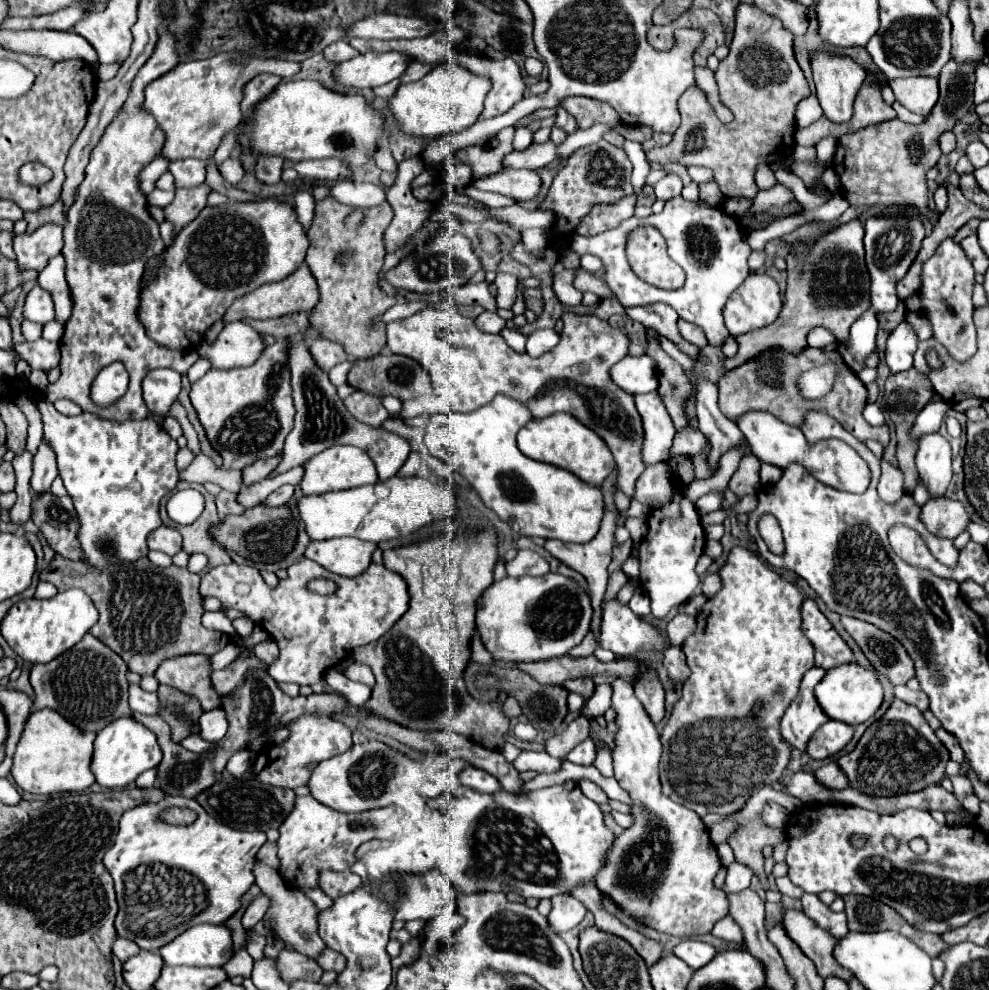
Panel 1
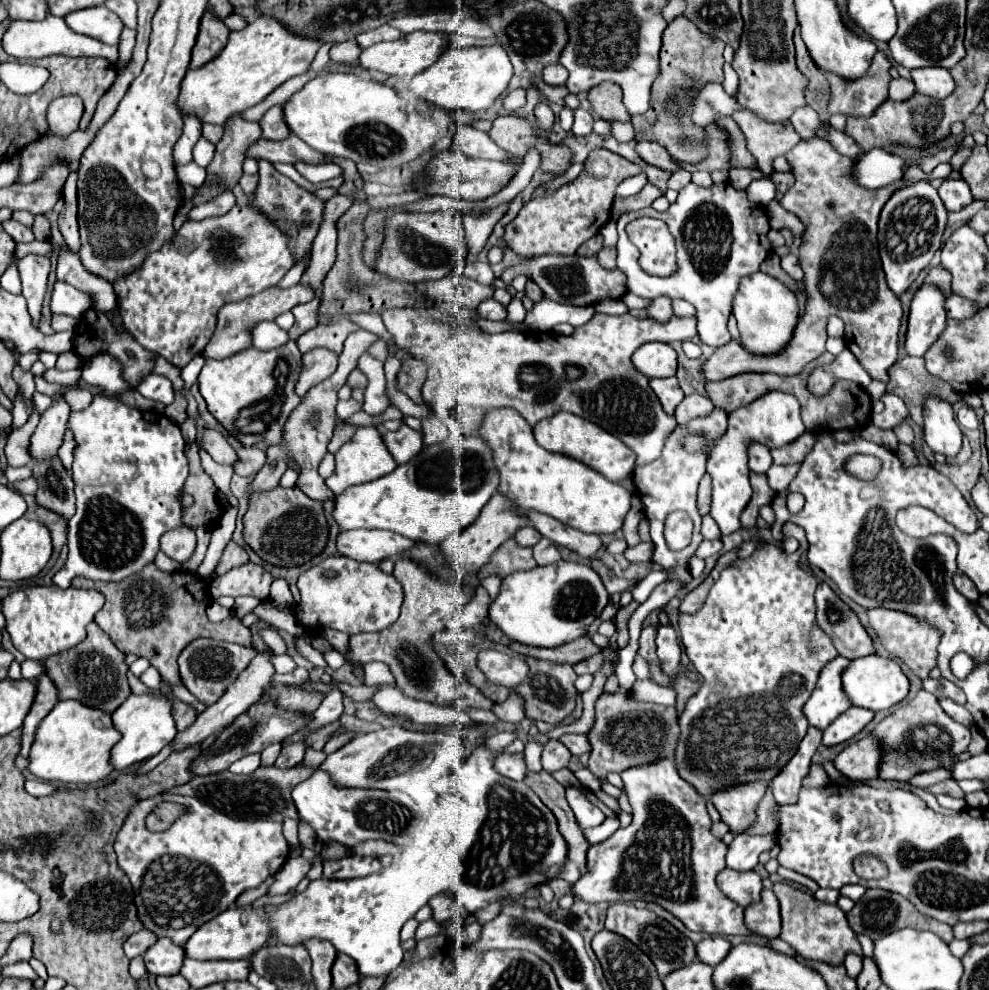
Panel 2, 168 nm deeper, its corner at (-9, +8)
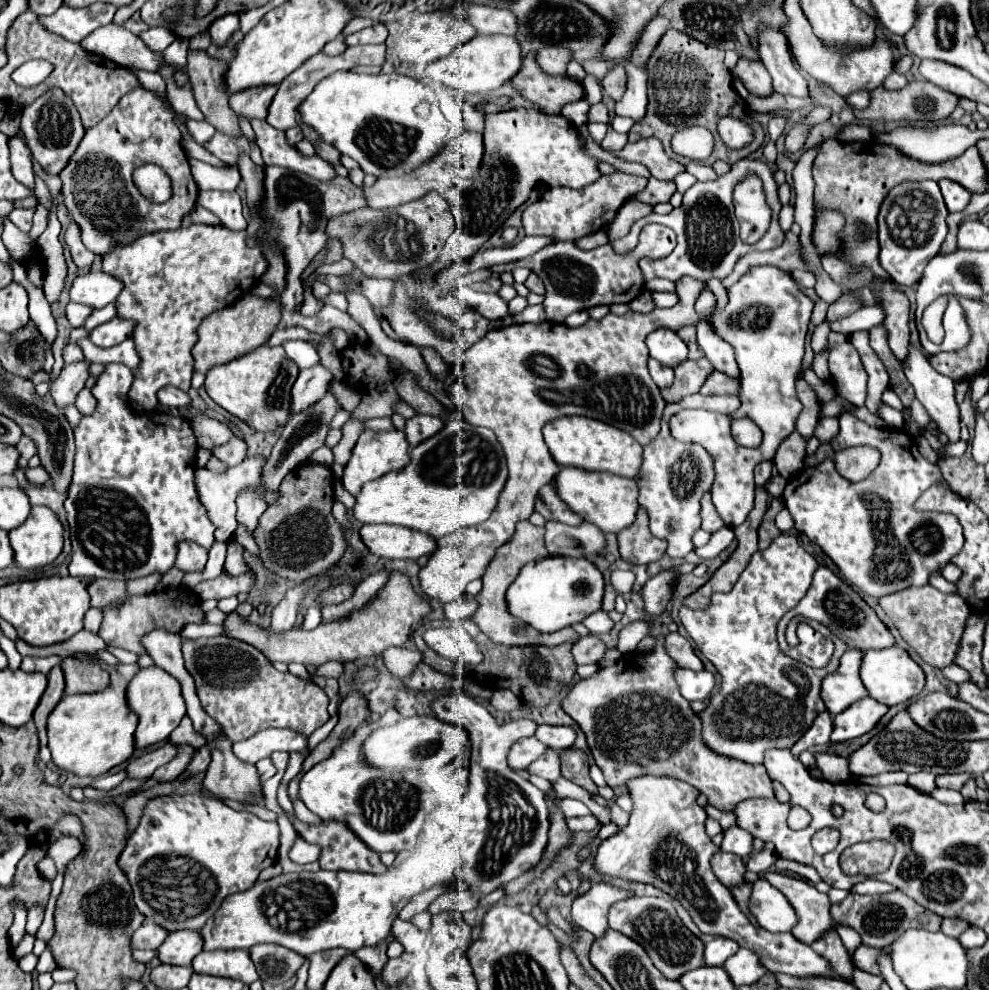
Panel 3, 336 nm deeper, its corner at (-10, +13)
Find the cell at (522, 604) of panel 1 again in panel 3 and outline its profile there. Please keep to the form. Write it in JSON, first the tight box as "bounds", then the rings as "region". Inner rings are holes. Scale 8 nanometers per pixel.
{"bounds":[506,557,604,633],"region":[[[546,557],[520,569],[516,581],[506,591],[508,611],[532,625],[540,633],[556,633],[584,621],[590,613],[602,609],[604,579],[594,563],[574,557]]]}

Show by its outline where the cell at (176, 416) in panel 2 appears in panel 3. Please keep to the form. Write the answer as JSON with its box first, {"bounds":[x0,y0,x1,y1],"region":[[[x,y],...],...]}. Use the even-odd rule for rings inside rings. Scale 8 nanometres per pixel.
{"bounds":[102,225,270,413],"region":[[[190,225],[186,229],[174,229],[174,231],[158,231],[140,237],[138,241],[118,247],[112,253],[102,257],[102,271],[116,277],[124,287],[116,299],[116,311],[118,317],[130,319],[136,323],[134,327],[134,343],[136,351],[142,359],[138,371],[134,371],[134,383],[128,391],[130,407],[138,413],[154,411],[156,409],[156,391],[166,385],[174,385],[182,391],[190,389],[190,377],[192,377],[192,347],[198,341],[198,325],[202,319],[206,319],[210,313],[220,311],[228,305],[232,305],[236,299],[240,299],[244,293],[248,293],[268,271],[270,263],[264,255],[266,237],[262,231],[254,233],[256,247],[248,247],[246,243],[248,231],[232,231],[226,225]]]}

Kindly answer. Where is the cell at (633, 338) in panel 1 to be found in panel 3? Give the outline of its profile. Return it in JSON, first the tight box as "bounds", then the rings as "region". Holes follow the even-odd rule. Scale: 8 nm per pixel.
{"bounds":[630,291,654,313],"region":[[[644,291],[642,295],[638,295],[638,299],[630,301],[630,309],[638,311],[638,313],[650,313],[654,309],[654,303],[650,299],[650,291]]]}

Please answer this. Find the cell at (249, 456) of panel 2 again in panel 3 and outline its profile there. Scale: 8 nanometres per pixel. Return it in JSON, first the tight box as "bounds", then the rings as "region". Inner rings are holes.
{"bounds":[212,437,248,467],"region":[[[232,437],[228,443],[212,449],[212,453],[214,453],[220,461],[224,461],[228,467],[234,467],[234,465],[238,465],[238,463],[242,463],[242,461],[246,459],[248,445],[246,445],[246,441],[240,439],[240,437]]]}

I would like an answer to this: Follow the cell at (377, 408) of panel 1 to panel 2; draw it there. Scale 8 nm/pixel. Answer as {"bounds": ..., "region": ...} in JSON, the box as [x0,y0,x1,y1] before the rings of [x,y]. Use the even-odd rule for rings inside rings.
{"bounds":[337,398,361,420],"region":[[[353,398],[347,402],[339,402],[337,404],[337,418],[339,420],[347,420],[349,416],[353,416],[357,410],[361,410],[361,404],[357,404]]]}

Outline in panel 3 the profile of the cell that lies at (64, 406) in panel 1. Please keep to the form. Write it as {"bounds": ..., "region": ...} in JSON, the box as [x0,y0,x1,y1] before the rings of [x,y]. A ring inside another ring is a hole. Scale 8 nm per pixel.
{"bounds":[76,387,96,415],"region":[[[86,387],[78,393],[78,397],[76,397],[76,407],[78,407],[78,411],[80,411],[82,415],[90,415],[90,413],[94,411],[96,403],[94,403],[94,397],[90,395],[90,391],[88,391]]]}

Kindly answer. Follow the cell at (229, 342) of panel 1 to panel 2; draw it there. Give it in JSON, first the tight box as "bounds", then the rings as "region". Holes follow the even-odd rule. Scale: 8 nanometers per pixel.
{"bounds":[253,322,289,350],"region":[[[261,322],[253,328],[253,346],[259,350],[273,350],[289,342],[289,334],[281,330],[275,322]]]}

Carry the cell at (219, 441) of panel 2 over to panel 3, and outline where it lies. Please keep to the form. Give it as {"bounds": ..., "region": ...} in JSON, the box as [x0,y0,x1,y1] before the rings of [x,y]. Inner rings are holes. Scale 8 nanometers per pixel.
{"bounds":[190,415,234,449],"region":[[[196,415],[190,419],[190,425],[194,429],[194,435],[198,439],[198,445],[204,449],[214,449],[226,443],[226,439],[232,439],[234,433],[228,427],[226,421],[218,421],[206,415]]]}

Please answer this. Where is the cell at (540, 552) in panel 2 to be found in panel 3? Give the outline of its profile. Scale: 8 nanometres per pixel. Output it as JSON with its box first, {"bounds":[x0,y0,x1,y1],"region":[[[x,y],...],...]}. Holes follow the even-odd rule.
{"bounds":[546,523,606,557],"region":[[[546,523],[546,549],[550,555],[564,557],[590,557],[600,553],[606,539],[598,527],[592,523],[582,523],[580,527],[566,527],[564,523]]]}

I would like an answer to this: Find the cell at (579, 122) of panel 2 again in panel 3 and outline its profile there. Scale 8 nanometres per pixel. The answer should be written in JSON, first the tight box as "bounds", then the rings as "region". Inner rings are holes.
{"bounds":[588,103,608,123],"region":[[[596,103],[596,105],[590,105],[590,111],[588,111],[588,123],[592,121],[608,121],[608,111],[606,111],[606,105],[604,103]]]}

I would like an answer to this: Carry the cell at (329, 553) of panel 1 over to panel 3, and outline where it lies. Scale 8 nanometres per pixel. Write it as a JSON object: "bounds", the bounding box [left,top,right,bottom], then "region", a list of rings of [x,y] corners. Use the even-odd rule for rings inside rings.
{"bounds":[362,525,436,559],"region":[[[362,525],[364,545],[384,559],[420,559],[436,551],[436,541],[420,531],[400,525]]]}

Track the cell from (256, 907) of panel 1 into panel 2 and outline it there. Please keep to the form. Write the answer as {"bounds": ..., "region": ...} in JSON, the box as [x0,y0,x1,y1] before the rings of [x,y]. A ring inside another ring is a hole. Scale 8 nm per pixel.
{"bounds":[269,856,311,894],"region":[[[303,856],[289,858],[275,874],[275,884],[269,888],[269,894],[289,894],[307,876],[309,868],[311,868],[311,862],[305,860]]]}

